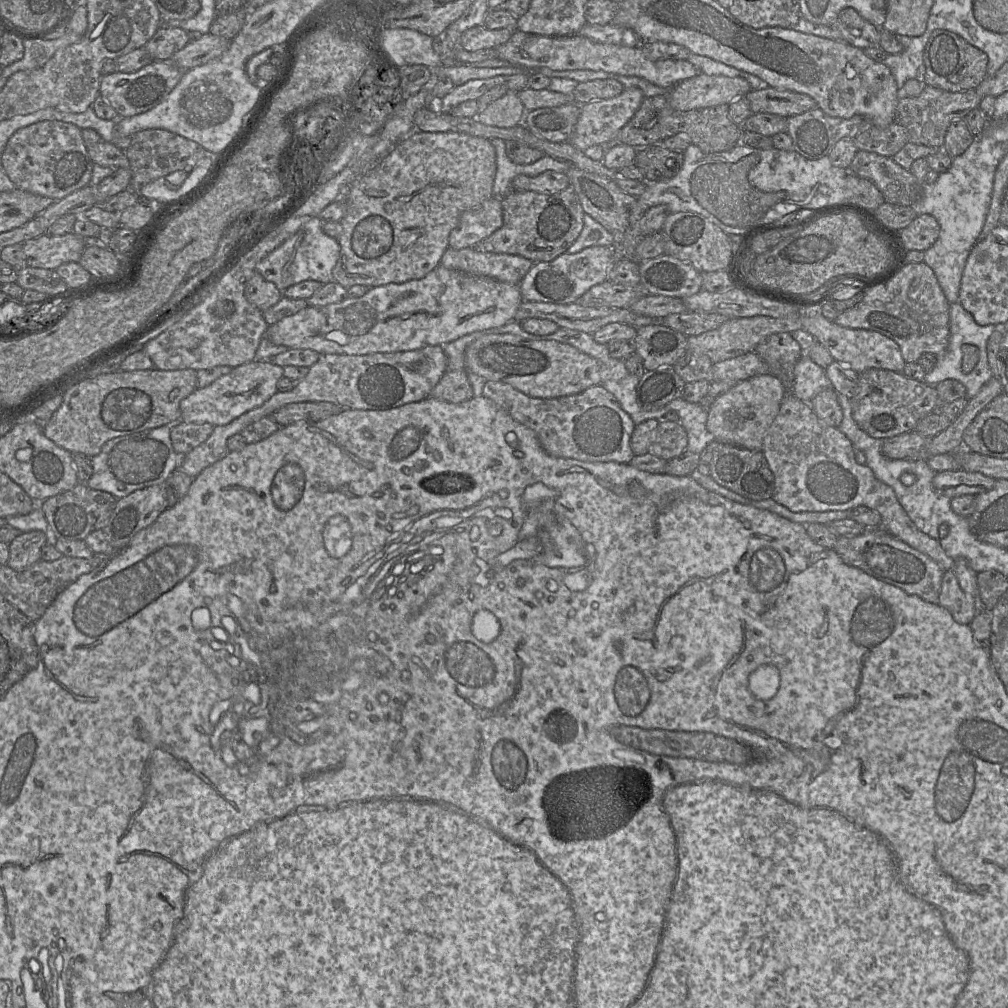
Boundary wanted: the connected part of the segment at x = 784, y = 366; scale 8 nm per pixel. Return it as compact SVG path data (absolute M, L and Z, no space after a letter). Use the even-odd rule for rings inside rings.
M772 334L763 339L754 351L768 365L769 374L777 377L789 393L794 380L794 367L804 353L792 334Z

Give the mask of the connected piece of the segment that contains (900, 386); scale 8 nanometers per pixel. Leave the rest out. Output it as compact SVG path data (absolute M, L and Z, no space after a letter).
M868 369L859 374L857 391L850 399L852 417L869 436L887 439L913 431L926 416L938 410L936 385L908 378L901 372Z

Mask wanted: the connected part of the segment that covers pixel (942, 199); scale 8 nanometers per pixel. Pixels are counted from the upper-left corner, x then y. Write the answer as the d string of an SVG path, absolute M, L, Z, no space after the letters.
M982 133L977 136L974 136L974 140L973 140L972 144L969 146L969 148L962 155L952 158L952 163L951 163L950 168L945 173L939 174L936 182L934 182L932 184L923 184L922 183L922 198L920 201L918 201L915 205L912 206L917 216L922 215L922 214L929 214L936 219L936 221L938 222L938 224L940 226L940 233L939 233L937 240L929 249L927 249L924 252L923 263L928 265L933 270L939 285L940 285L941 289L943 290L947 301L950 304L958 302L959 289L960 289L960 283L961 283L963 270L964 270L967 258L970 254L970 251L973 248L973 246L977 243L978 237L981 234L982 229L984 227L984 223L986 220L986 216L987 216L988 209L990 207L991 198L992 198L992 191L993 191L993 185L994 185L994 174L995 174L996 167L1000 162L1000 161L998 161L995 166L994 165L982 165L982 164L979 164L978 162L976 162L977 151L980 148L981 139L982 139Z

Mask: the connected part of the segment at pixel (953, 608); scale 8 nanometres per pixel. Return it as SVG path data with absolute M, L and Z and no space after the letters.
M953 570L944 572L938 604L948 610L959 624L970 625L977 615L973 603L960 587Z

